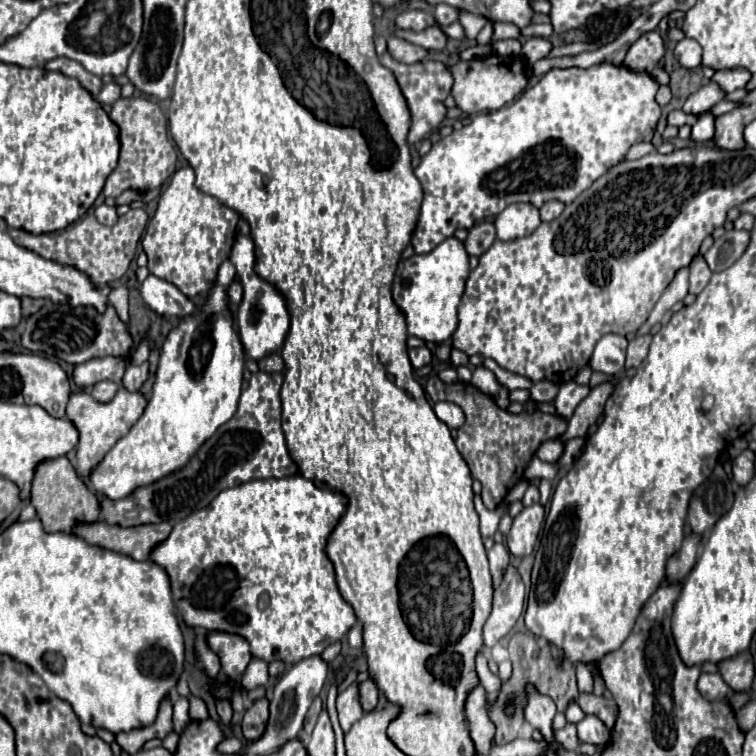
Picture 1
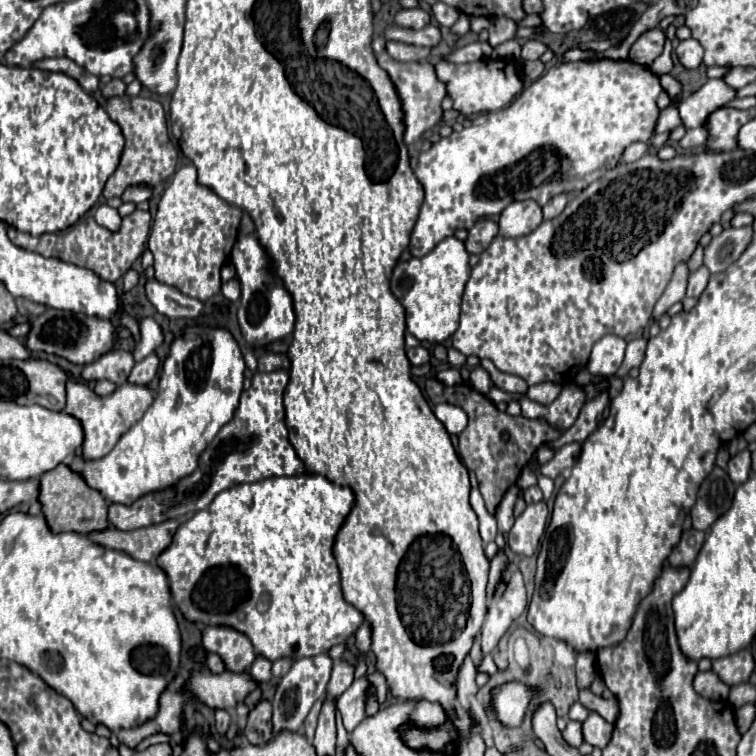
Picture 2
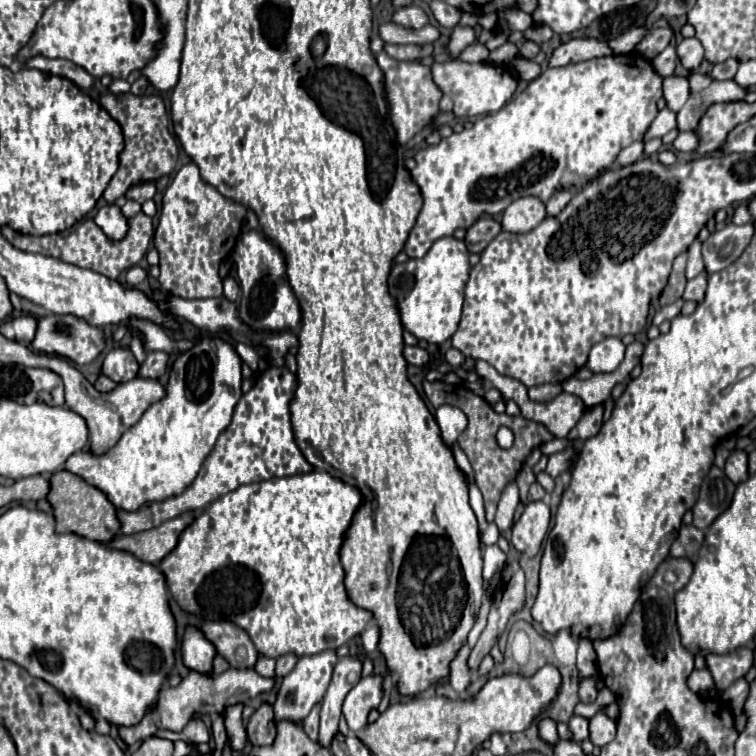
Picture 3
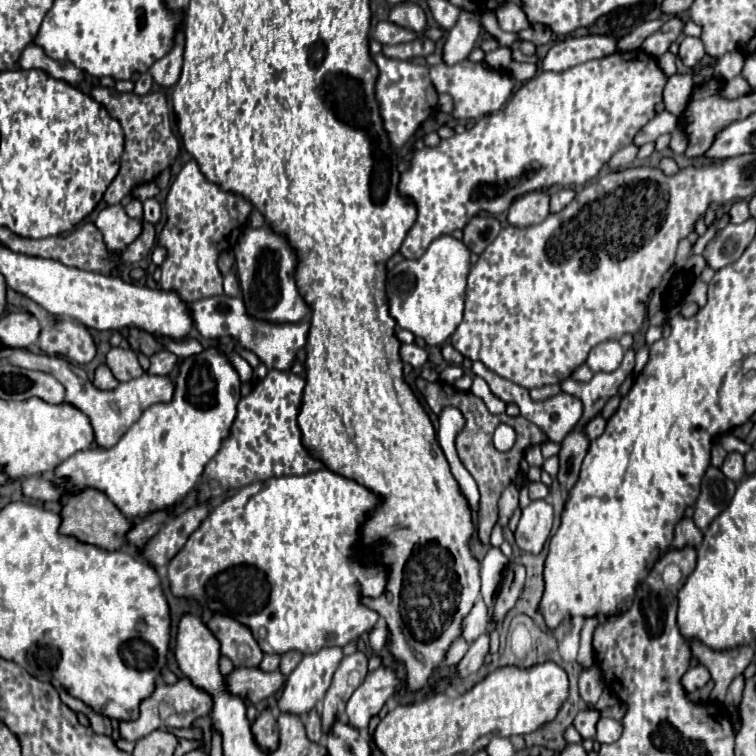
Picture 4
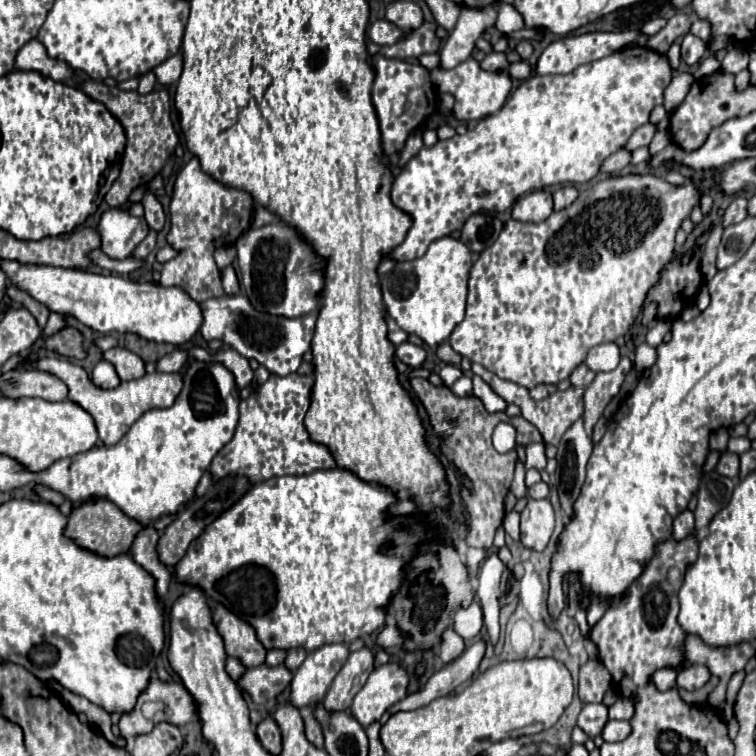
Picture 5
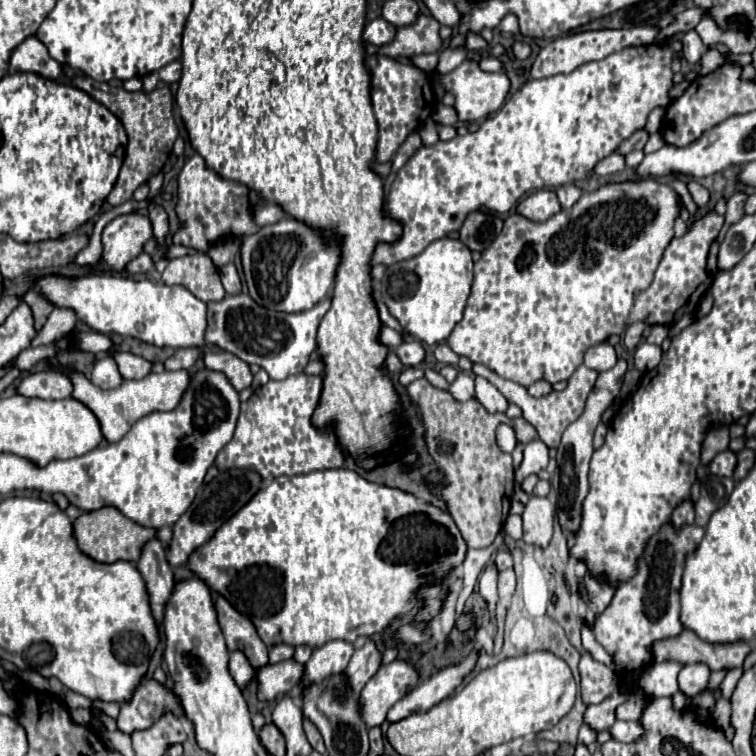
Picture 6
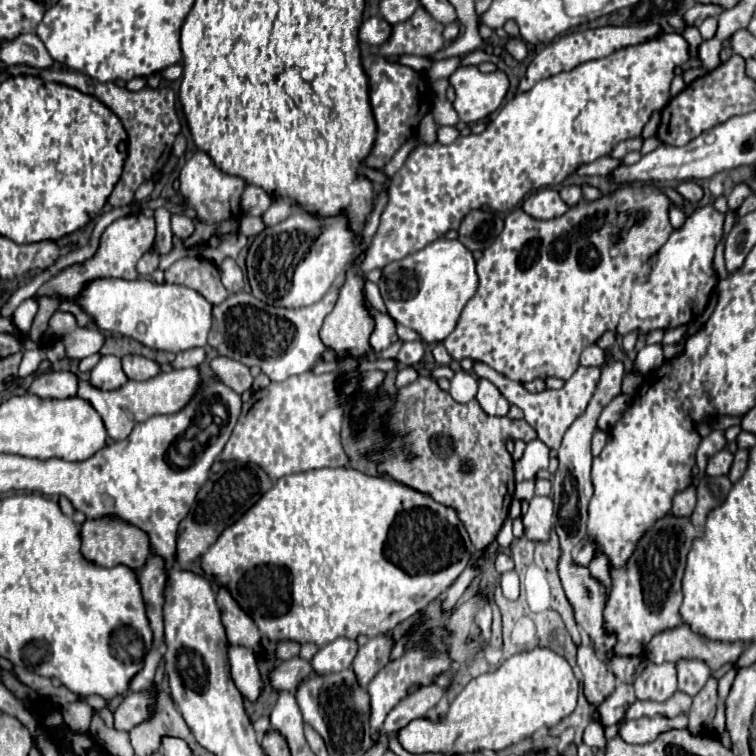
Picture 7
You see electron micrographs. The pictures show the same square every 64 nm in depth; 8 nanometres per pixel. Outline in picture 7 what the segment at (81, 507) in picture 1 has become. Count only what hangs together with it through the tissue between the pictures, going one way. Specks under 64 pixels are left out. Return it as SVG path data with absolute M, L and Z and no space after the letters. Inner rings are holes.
M104 516L104 518L94 518L94 520L84 520L80 526L80 538L82 538L82 554L90 562L96 562L100 566L116 566L124 564L130 566L132 570L140 570L150 554L150 538L144 530L140 530L134 524L128 524L120 518L114 516Z

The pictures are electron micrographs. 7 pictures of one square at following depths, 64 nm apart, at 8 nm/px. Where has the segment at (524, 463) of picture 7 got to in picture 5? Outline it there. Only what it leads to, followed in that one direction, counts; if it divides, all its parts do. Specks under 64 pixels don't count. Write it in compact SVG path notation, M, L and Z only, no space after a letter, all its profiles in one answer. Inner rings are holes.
M530 444L526 448L526 470L536 468L544 470L546 468L546 454L544 454L544 444Z

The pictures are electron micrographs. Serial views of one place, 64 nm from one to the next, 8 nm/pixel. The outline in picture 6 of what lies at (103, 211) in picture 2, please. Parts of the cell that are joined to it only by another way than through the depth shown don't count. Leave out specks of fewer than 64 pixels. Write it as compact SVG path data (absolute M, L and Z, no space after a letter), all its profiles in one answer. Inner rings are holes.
M134 212L116 216L104 226L104 254L96 268L124 272L126 264L142 252L142 246L148 238L152 238L152 224L146 216Z

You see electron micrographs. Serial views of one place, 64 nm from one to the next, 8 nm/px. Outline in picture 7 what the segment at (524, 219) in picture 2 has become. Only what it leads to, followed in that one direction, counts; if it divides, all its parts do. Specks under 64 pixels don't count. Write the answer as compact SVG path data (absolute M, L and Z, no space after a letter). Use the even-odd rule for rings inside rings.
M544 188L540 192L534 192L530 194L524 202L522 202L522 210L536 218L536 220L548 220L552 216L562 216L568 206L560 200L558 192L552 190L552 188Z

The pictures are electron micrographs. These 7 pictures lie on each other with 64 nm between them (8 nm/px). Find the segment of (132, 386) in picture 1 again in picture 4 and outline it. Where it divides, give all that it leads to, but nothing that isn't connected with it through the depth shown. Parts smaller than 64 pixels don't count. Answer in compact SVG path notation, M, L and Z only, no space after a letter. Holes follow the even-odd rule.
M160 350L156 354L150 356L150 368L148 368L148 374L156 374L156 376L166 376L170 374L178 364L178 358L168 352L168 350Z

